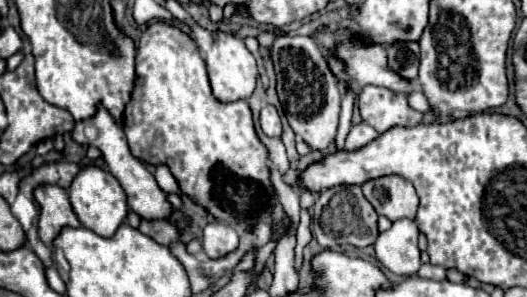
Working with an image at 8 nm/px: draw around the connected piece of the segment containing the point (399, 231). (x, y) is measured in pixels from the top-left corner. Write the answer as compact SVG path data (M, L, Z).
M397 220L393 222L391 230L381 232L375 242L377 260L391 272L399 276L413 276L417 274L421 260L417 248L417 224L413 220Z

